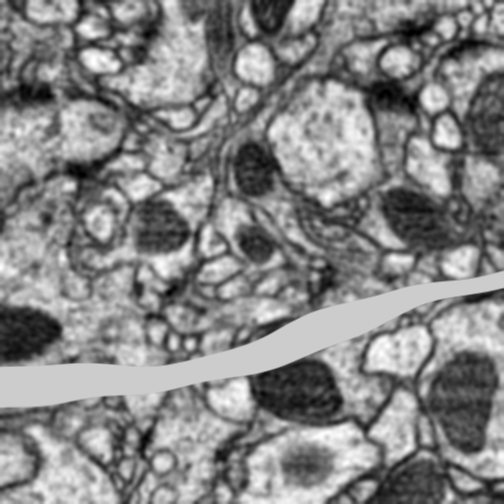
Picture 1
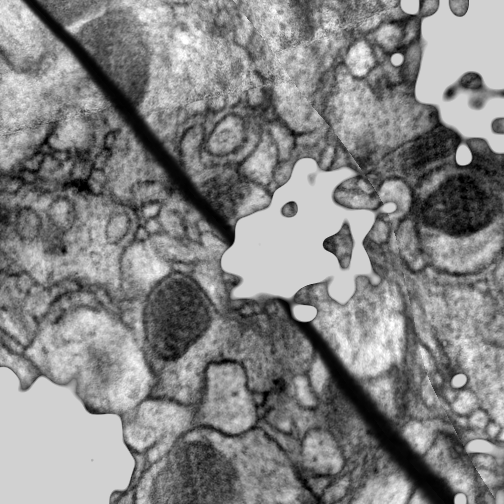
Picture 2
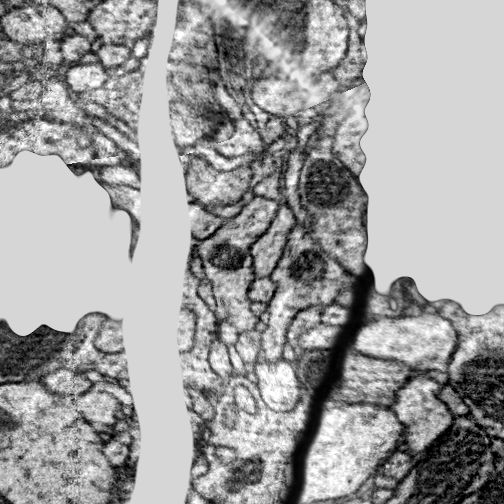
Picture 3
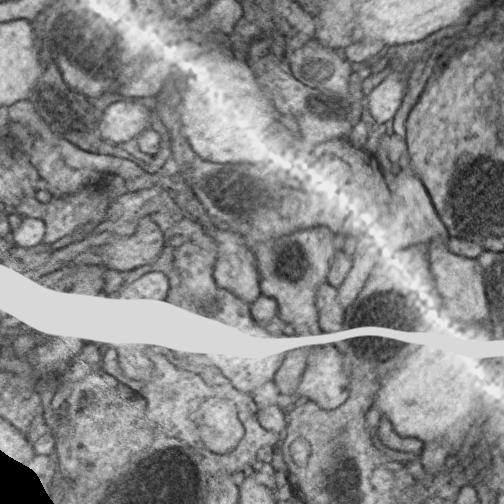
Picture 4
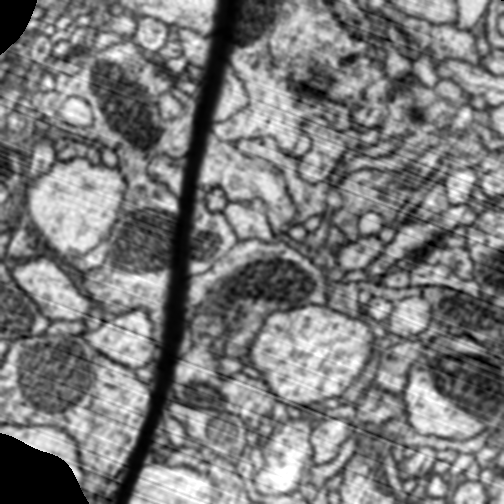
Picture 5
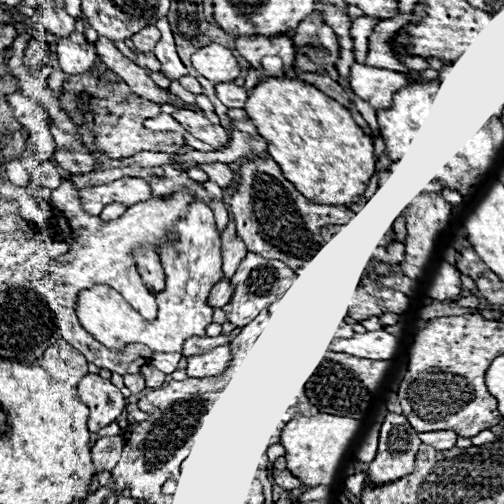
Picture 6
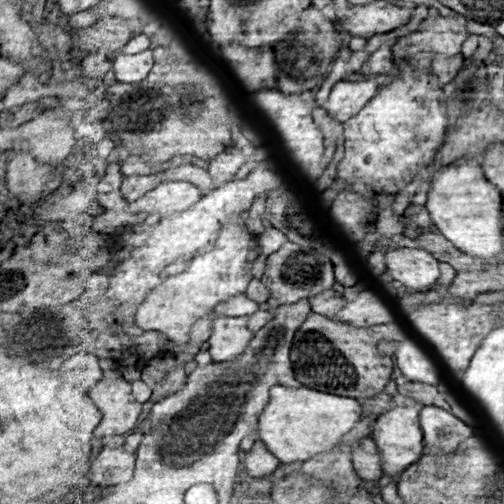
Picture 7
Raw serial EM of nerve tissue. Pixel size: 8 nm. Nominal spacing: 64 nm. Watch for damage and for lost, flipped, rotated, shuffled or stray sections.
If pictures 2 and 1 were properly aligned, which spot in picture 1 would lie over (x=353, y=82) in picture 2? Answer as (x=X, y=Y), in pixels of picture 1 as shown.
(x=123, y=75)

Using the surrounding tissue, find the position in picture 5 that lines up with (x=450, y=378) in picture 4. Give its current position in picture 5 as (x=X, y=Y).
(x=56, y=221)

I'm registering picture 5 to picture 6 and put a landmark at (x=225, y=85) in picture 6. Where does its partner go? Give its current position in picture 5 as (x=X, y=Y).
(x=391, y=311)

